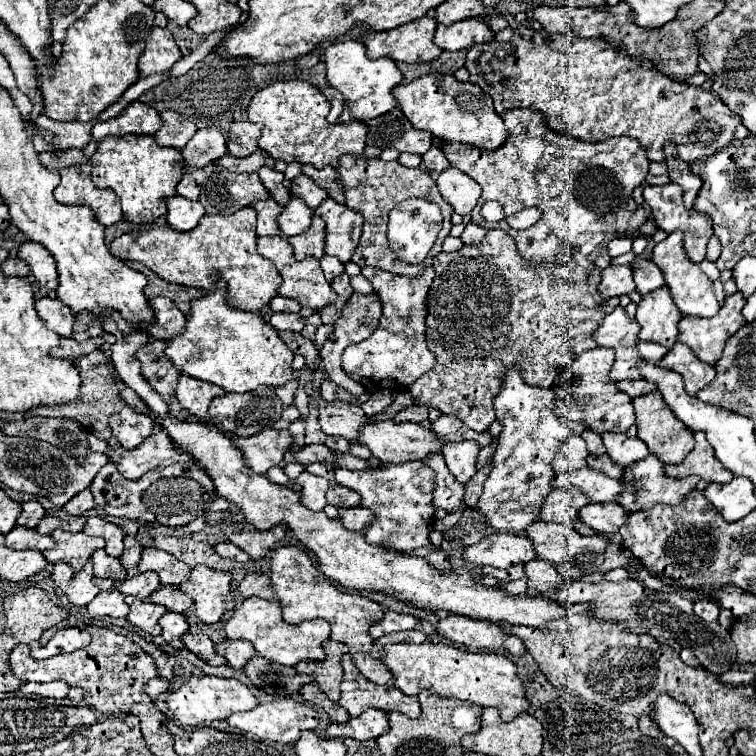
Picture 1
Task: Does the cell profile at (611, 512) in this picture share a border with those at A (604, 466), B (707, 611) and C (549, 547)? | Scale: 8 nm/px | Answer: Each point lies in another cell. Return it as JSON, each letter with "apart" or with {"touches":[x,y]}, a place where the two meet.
{"A":"apart","B":"apart","C":{"touches":[603,534]}}

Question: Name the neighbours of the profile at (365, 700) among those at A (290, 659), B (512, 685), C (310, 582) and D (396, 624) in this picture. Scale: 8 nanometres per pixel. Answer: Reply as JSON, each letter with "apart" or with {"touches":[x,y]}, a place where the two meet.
{"A":"apart","B":{"touches":[402,691]},"C":{"touches":[363,674]},"D":"apart"}

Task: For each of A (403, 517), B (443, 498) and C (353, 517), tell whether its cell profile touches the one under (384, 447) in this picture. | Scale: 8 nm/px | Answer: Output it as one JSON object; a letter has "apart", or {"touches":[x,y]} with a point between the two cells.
{"A":{"touches":[403,462]},"B":{"touches":[430,454]},"C":"apart"}

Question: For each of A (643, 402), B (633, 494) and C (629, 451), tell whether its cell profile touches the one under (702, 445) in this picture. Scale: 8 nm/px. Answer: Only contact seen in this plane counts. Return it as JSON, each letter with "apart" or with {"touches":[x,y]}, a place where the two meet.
{"A":{"touches":[686,455]},"B":{"touches":[682,477]},"C":"apart"}

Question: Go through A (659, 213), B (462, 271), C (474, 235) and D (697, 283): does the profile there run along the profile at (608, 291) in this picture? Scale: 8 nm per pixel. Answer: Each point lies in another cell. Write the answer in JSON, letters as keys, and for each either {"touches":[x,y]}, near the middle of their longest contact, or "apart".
{"A":"apart","B":{"touches":[598,287]},"C":"apart","D":"apart"}

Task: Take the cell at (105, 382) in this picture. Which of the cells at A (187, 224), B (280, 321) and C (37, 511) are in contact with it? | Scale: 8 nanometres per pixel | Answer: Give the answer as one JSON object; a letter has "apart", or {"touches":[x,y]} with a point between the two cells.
{"A":"apart","B":"apart","C":"apart"}

